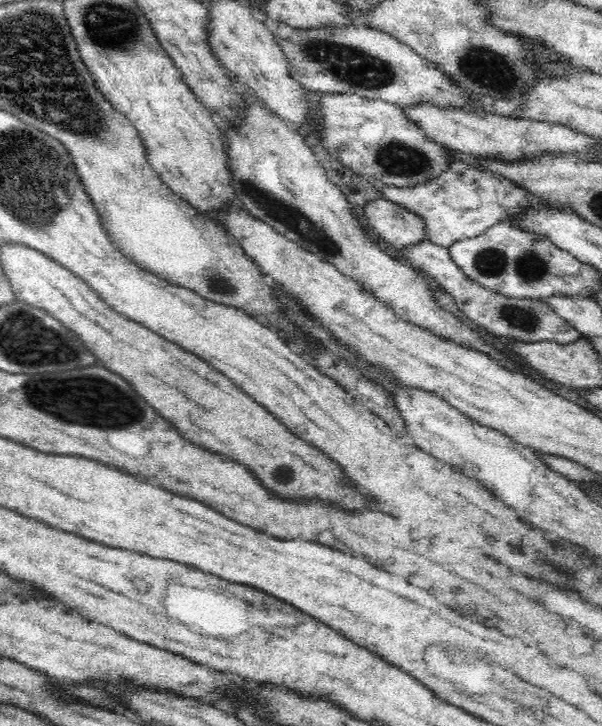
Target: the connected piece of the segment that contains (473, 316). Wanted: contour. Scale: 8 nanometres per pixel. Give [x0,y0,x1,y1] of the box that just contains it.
[400,240,582,344]

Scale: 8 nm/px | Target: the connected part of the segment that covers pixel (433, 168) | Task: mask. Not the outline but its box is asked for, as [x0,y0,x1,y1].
[317,93,455,188]

